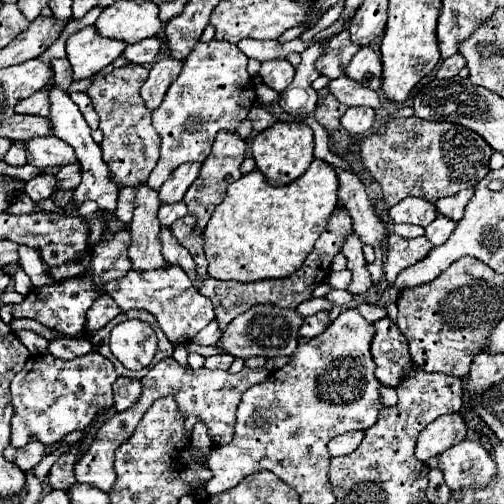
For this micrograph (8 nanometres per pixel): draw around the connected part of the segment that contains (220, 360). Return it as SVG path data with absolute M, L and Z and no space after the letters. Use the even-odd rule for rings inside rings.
M216 354L216 356L208 356L206 358L206 362L204 362L204 366L206 368L220 368L220 370L228 370L230 368L230 364L232 364L232 360L234 360L234 356L230 356L230 354Z

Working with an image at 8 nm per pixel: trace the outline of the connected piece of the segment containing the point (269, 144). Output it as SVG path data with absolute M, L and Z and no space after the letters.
M276 122L270 128L262 130L252 142L252 158L256 160L256 168L268 178L272 184L288 184L306 172L310 162L314 160L314 132L304 122Z

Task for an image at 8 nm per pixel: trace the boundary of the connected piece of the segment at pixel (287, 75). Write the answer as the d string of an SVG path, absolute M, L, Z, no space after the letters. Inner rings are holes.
M266 60L262 62L260 78L266 86L282 92L294 78L294 66L288 60Z

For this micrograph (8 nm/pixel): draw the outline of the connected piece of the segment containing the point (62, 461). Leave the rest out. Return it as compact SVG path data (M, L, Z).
M72 448L70 452L62 454L58 458L58 462L50 468L50 476L48 476L48 484L52 488L58 488L58 490L68 490L68 486L72 486L76 482L74 478L74 472L72 472L72 466L76 464L78 460L78 450Z

